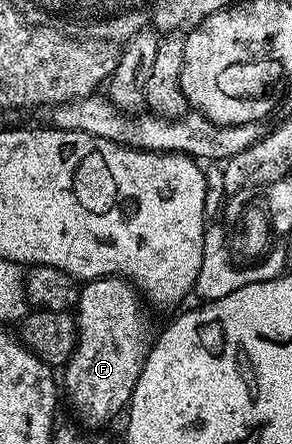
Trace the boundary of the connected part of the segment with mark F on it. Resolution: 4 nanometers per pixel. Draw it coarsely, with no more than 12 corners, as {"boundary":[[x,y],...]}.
{"boundary":[[81,284],[62,393],[85,426],[125,412],[154,340],[136,286]]}

